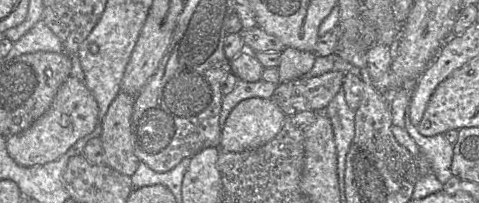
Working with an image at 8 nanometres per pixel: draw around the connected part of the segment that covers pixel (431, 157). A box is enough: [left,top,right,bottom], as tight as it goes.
[405,106,453,184]

